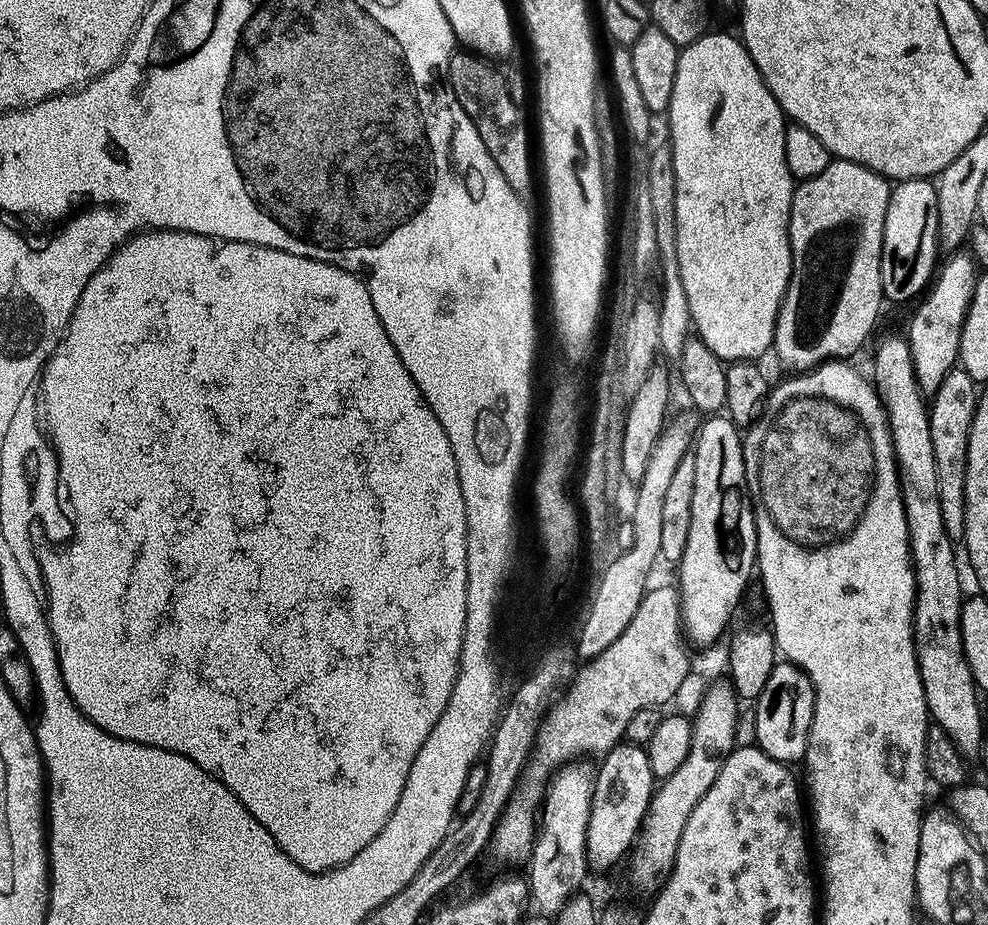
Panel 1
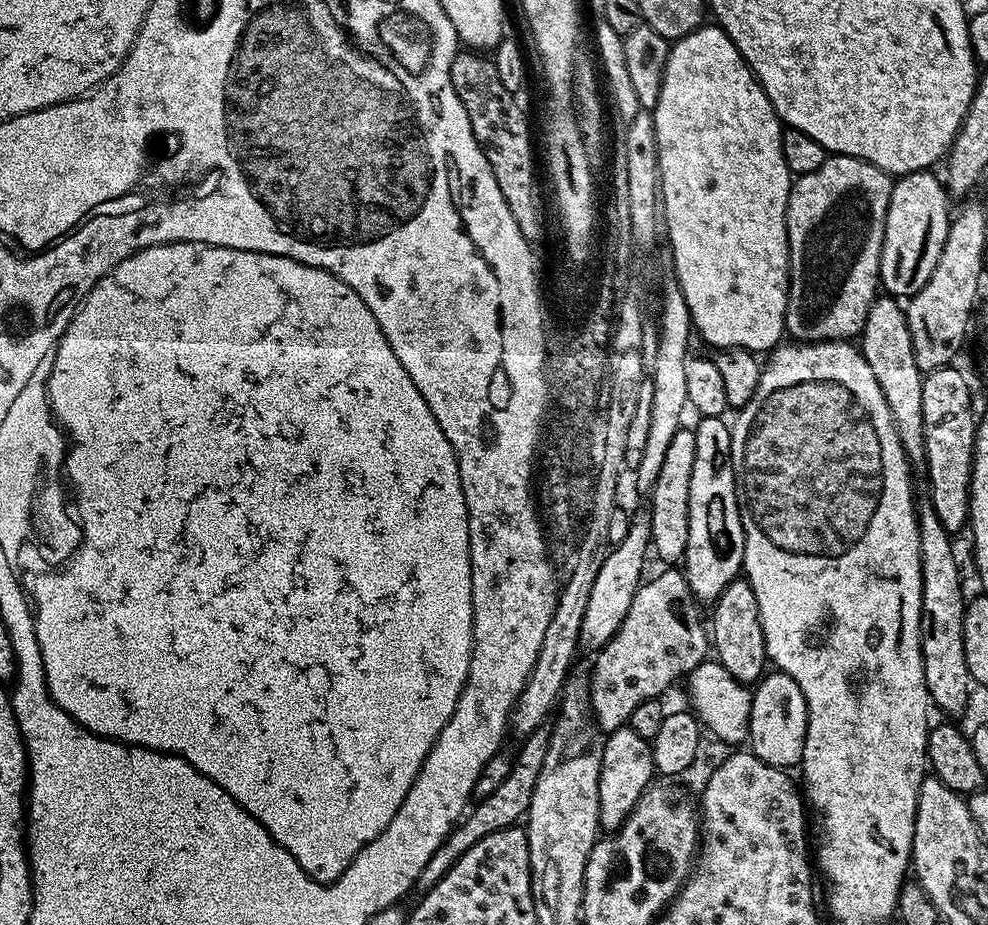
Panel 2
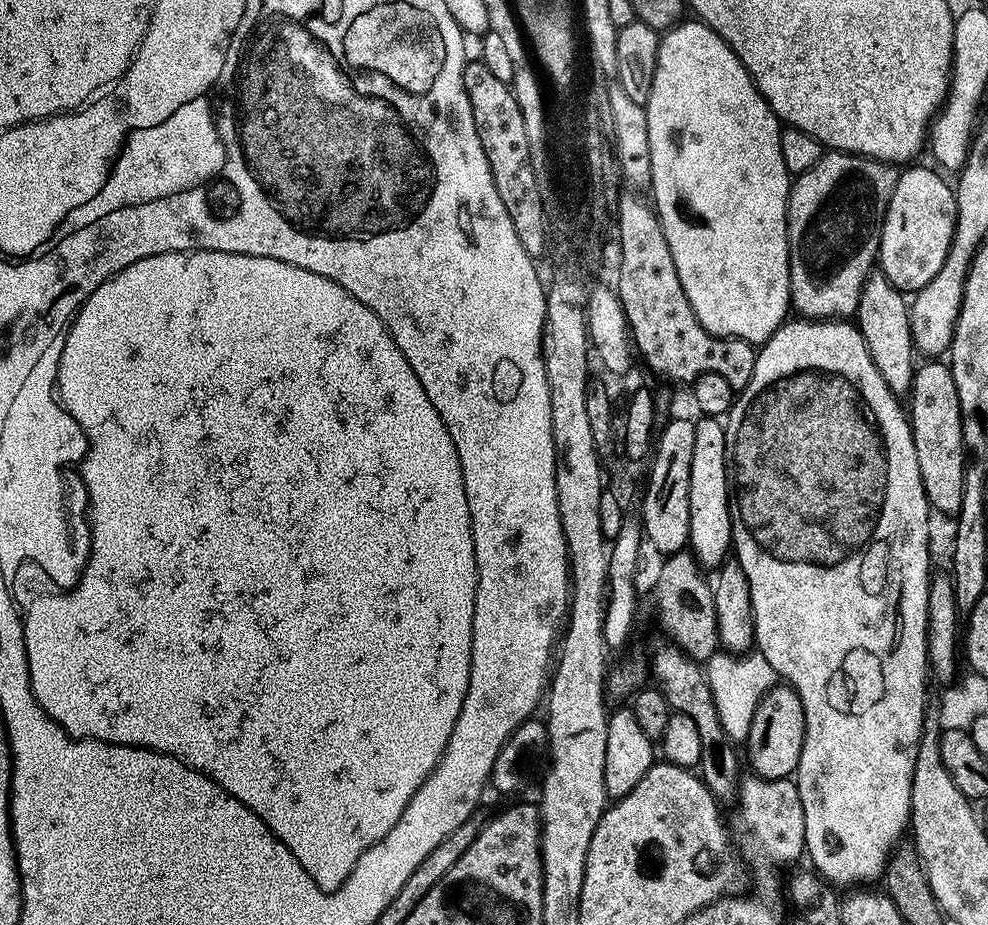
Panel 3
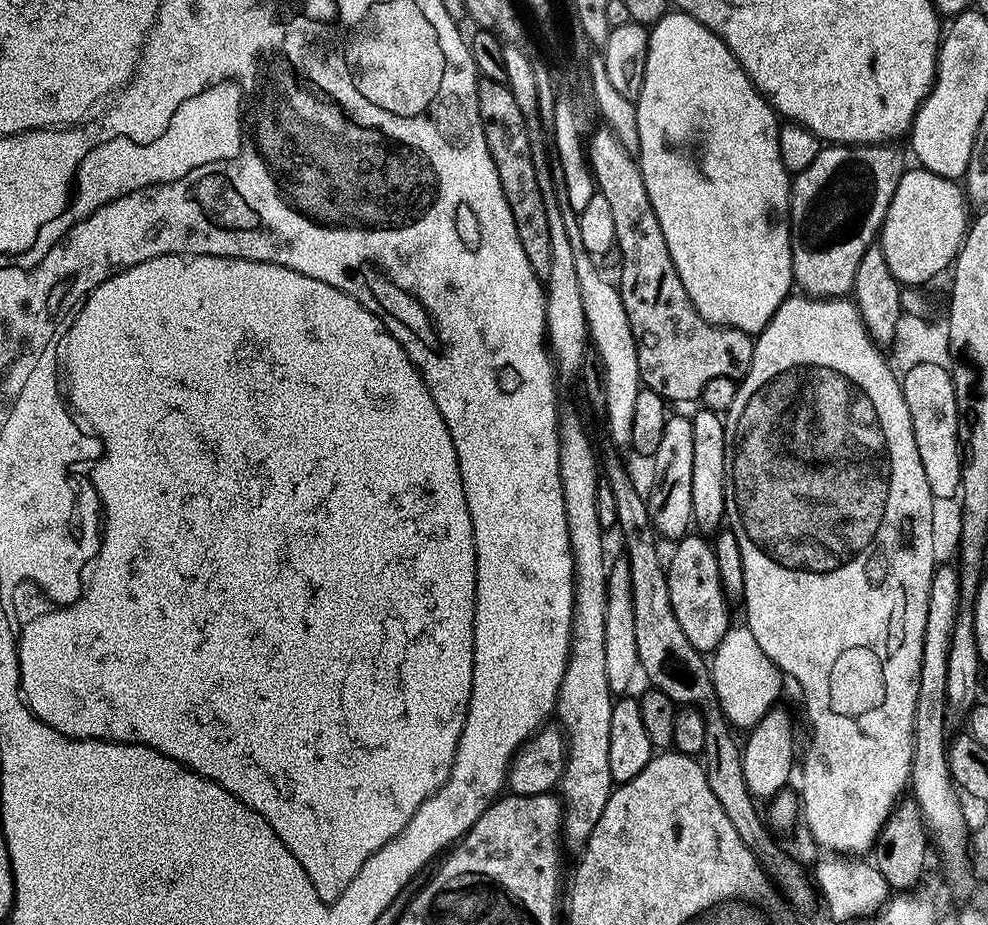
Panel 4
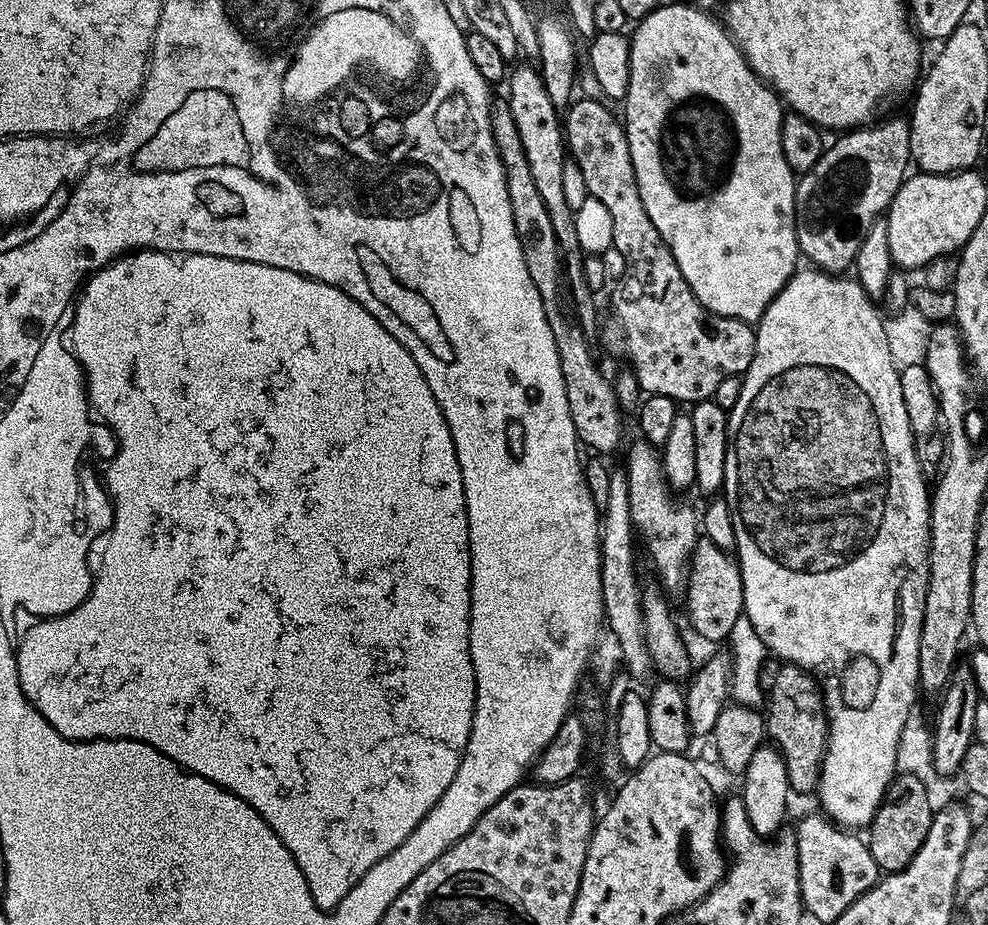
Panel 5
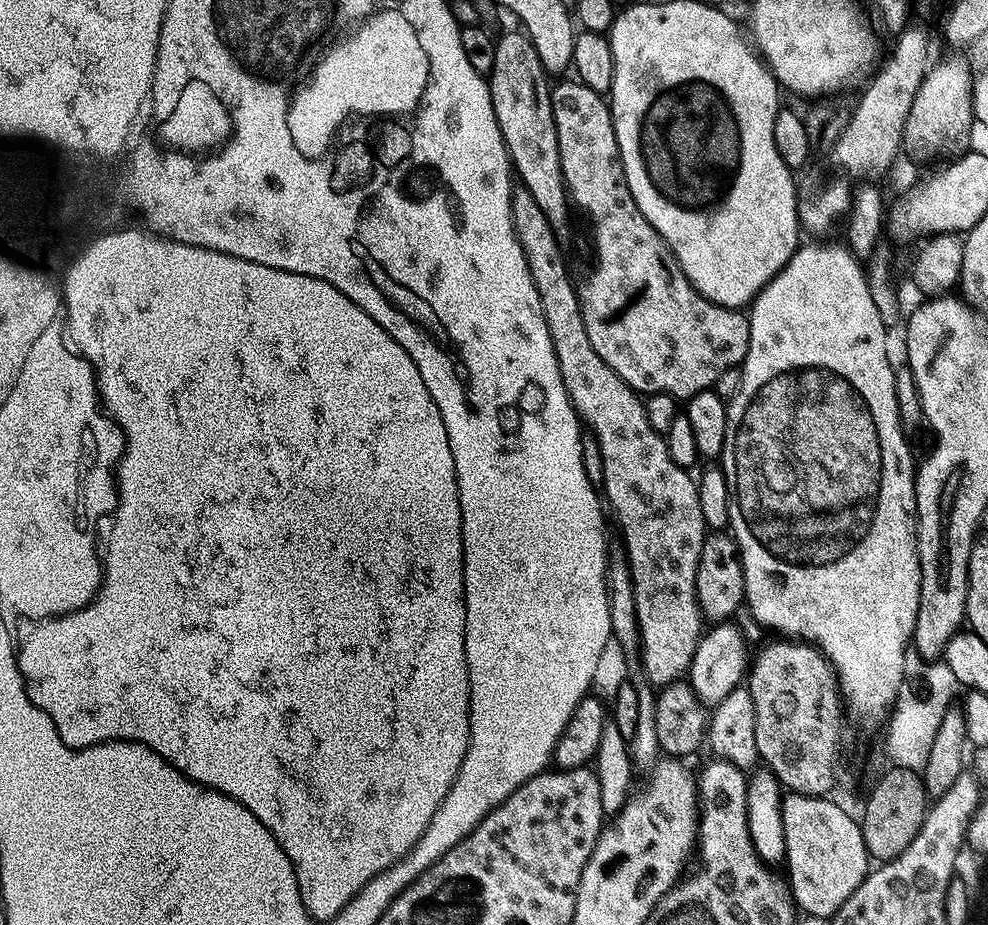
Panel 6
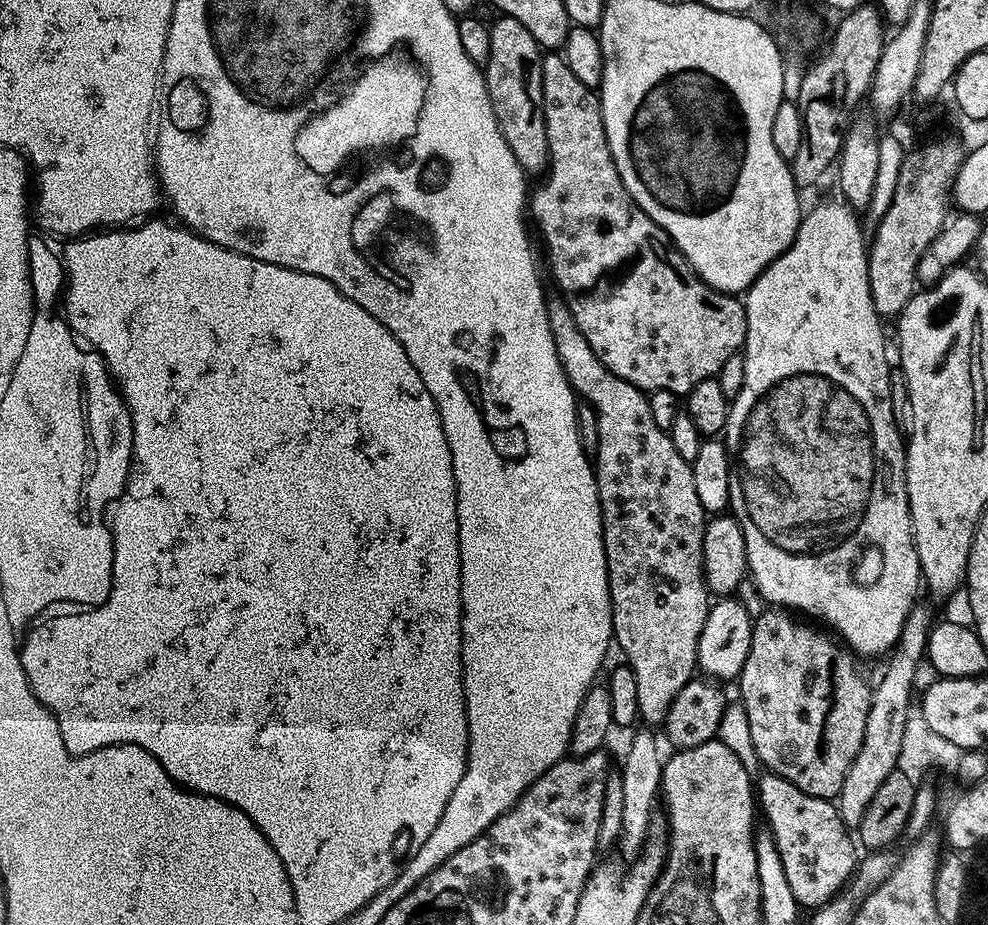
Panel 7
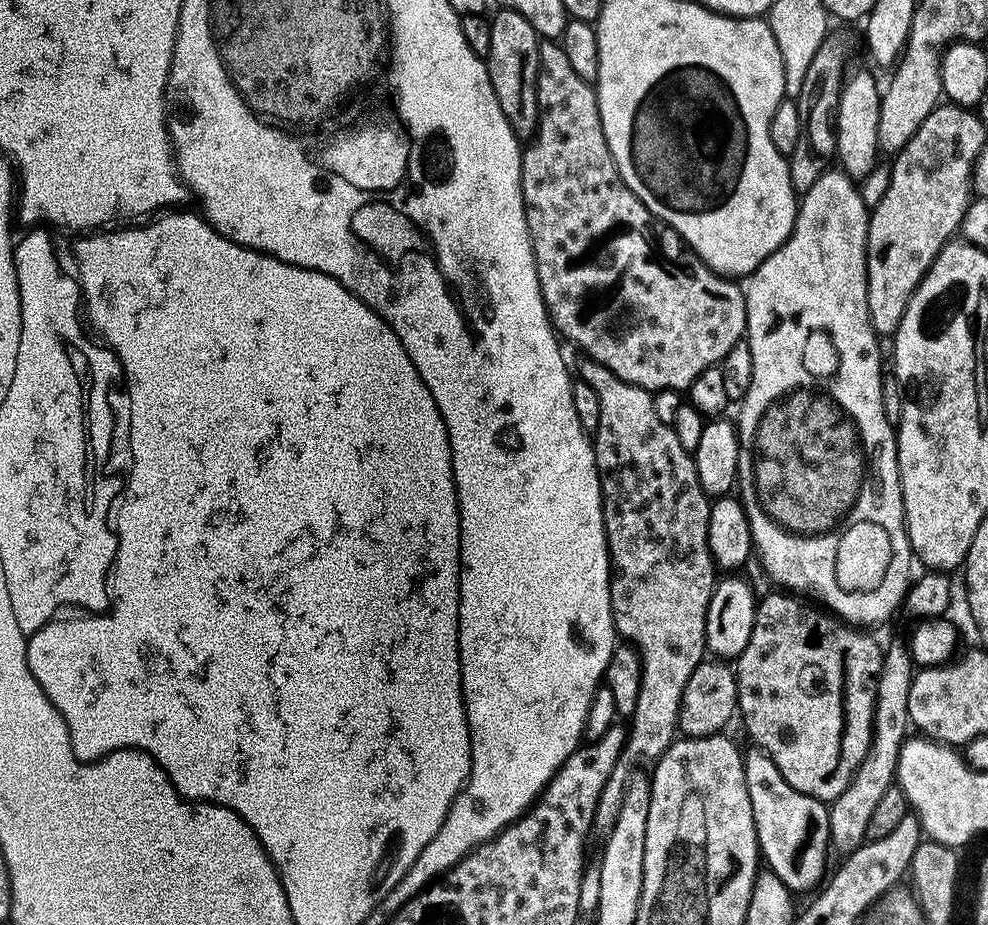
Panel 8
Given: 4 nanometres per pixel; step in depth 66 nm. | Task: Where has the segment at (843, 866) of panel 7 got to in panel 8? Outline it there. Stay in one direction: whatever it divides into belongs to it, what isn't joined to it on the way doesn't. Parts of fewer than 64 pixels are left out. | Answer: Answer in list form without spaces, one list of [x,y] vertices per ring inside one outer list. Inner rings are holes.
[[[751,751],[743,753],[744,773],[752,817],[756,823],[756,842],[763,863],[774,874],[778,874],[778,878],[782,878],[789,892],[799,894],[807,888],[815,889],[825,879],[824,867],[828,864],[828,852],[830,853],[832,843],[829,805],[794,790],[794,786],[782,778],[778,766],[774,766],[766,753]]]

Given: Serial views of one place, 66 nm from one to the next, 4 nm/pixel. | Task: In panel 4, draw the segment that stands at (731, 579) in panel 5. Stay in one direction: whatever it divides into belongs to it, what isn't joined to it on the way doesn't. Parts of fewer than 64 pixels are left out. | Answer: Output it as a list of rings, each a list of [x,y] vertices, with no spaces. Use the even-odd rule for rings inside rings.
[[[689,534],[677,541],[676,550],[670,562],[668,560],[666,564],[666,578],[669,584],[670,602],[686,638],[692,640],[693,646],[701,654],[712,654],[722,642],[723,635],[726,634],[730,625],[730,619],[728,619],[728,603],[730,602],[721,582],[721,575],[718,574],[715,547],[705,540],[707,539],[703,535]]]

